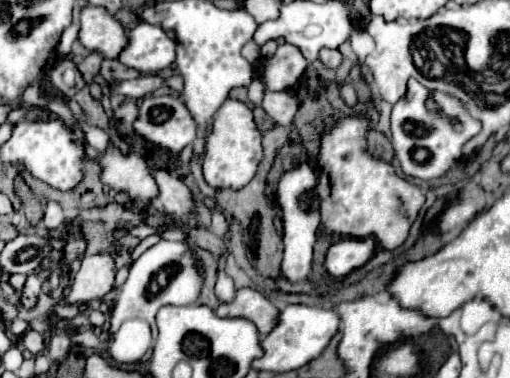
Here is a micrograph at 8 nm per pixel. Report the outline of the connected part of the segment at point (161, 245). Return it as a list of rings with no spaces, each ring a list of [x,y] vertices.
[[[159,240],[155,246],[145,250],[129,268],[127,282],[119,288],[119,298],[111,312],[111,328],[109,334],[115,334],[119,326],[129,318],[141,318],[151,324],[153,338],[157,338],[155,330],[155,314],[161,306],[173,304],[173,306],[185,306],[193,304],[201,290],[201,276],[195,266],[195,258],[191,254],[191,248],[187,242],[169,242]]]

